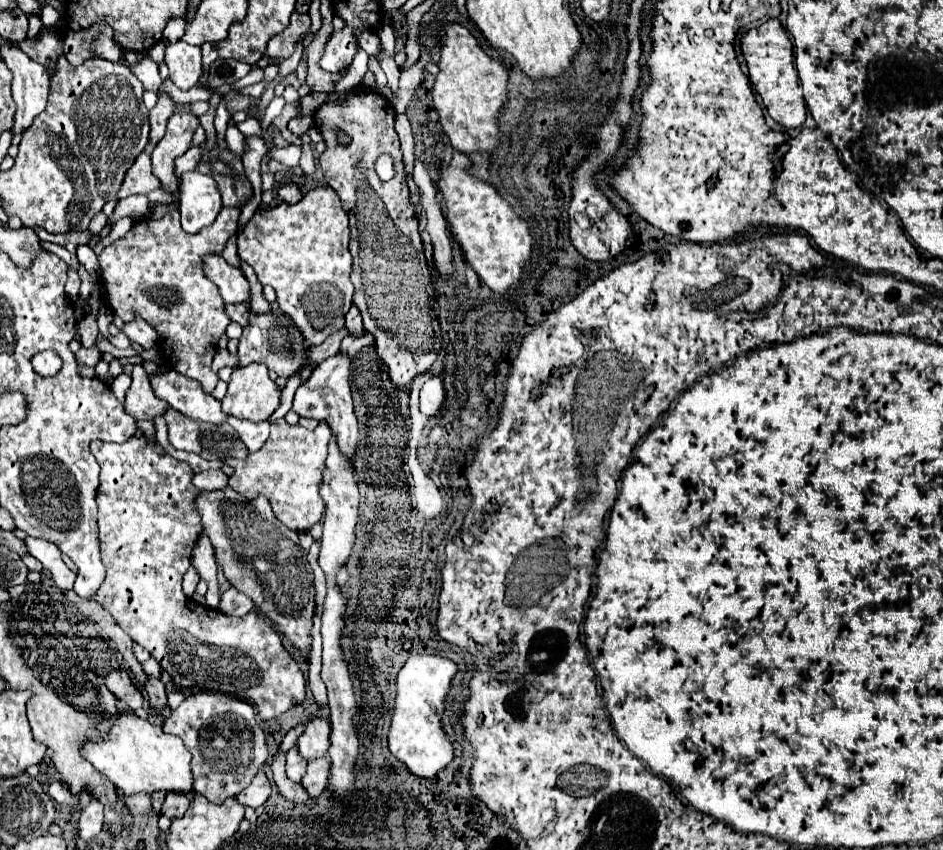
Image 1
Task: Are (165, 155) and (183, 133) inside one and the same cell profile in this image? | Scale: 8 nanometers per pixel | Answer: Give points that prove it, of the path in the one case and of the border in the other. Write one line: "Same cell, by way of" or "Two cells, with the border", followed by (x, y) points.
Same cell, by way of (174, 143)

